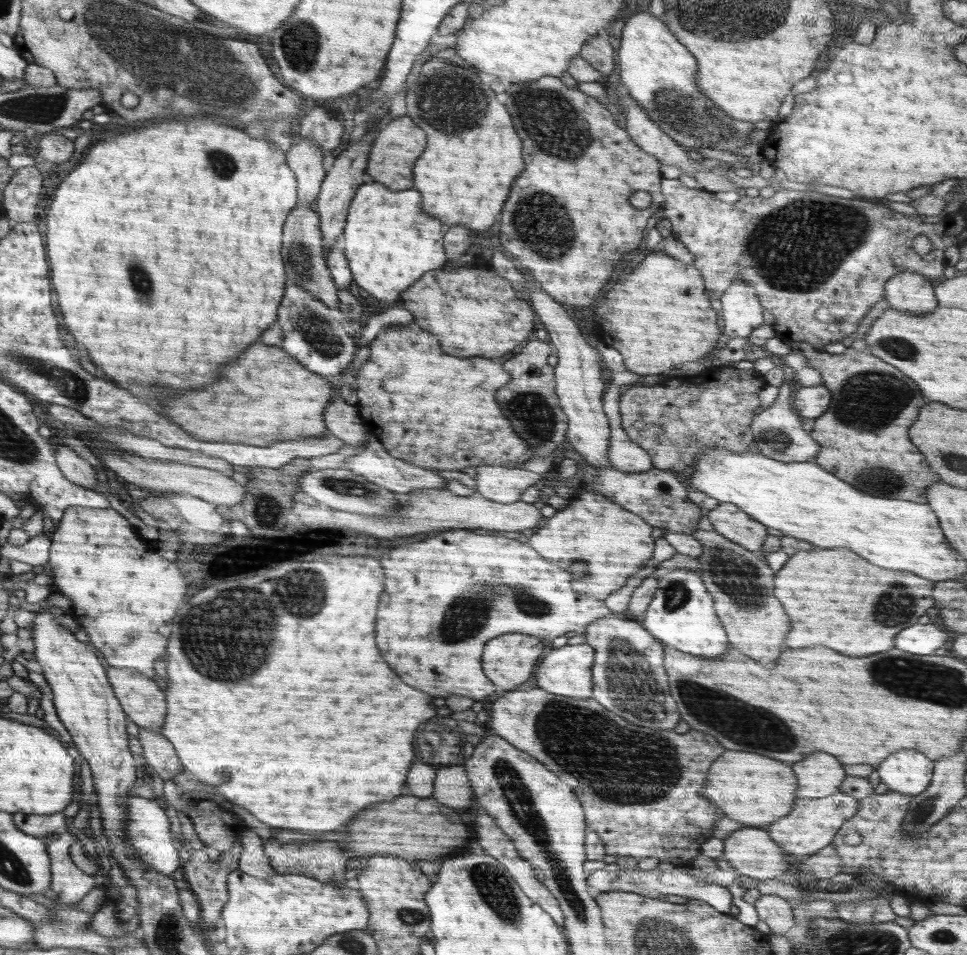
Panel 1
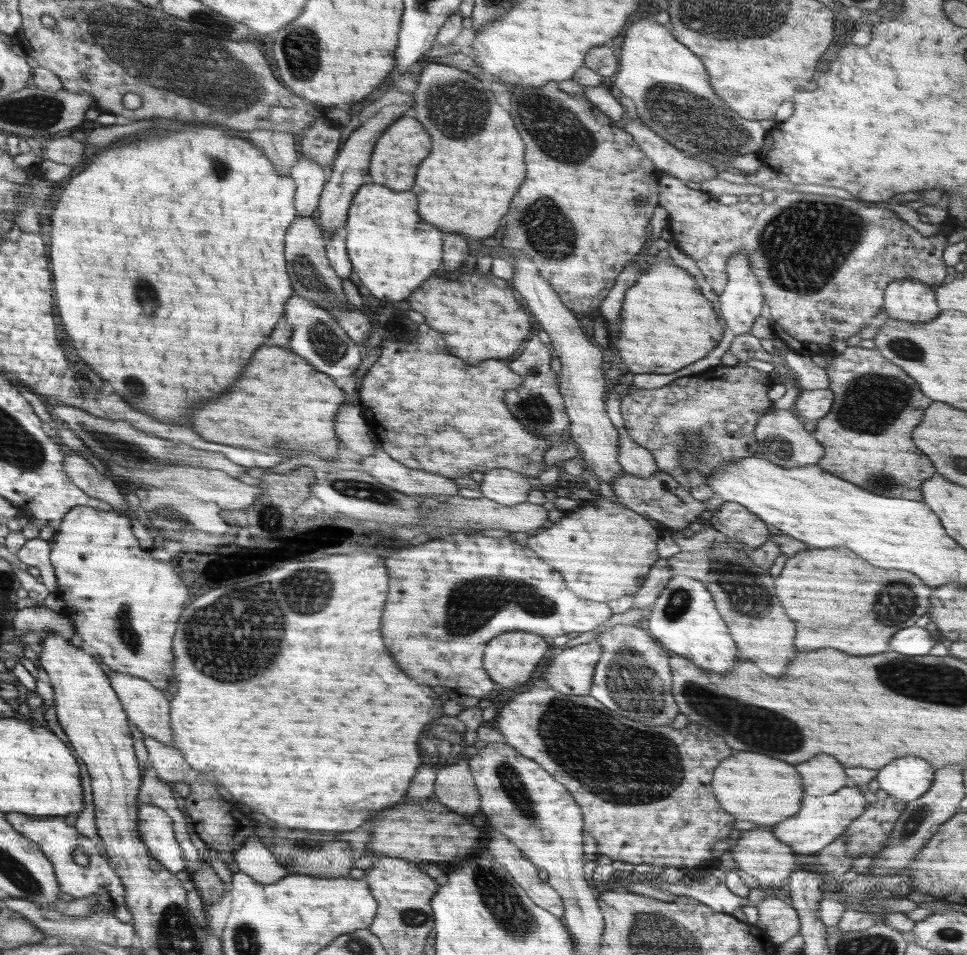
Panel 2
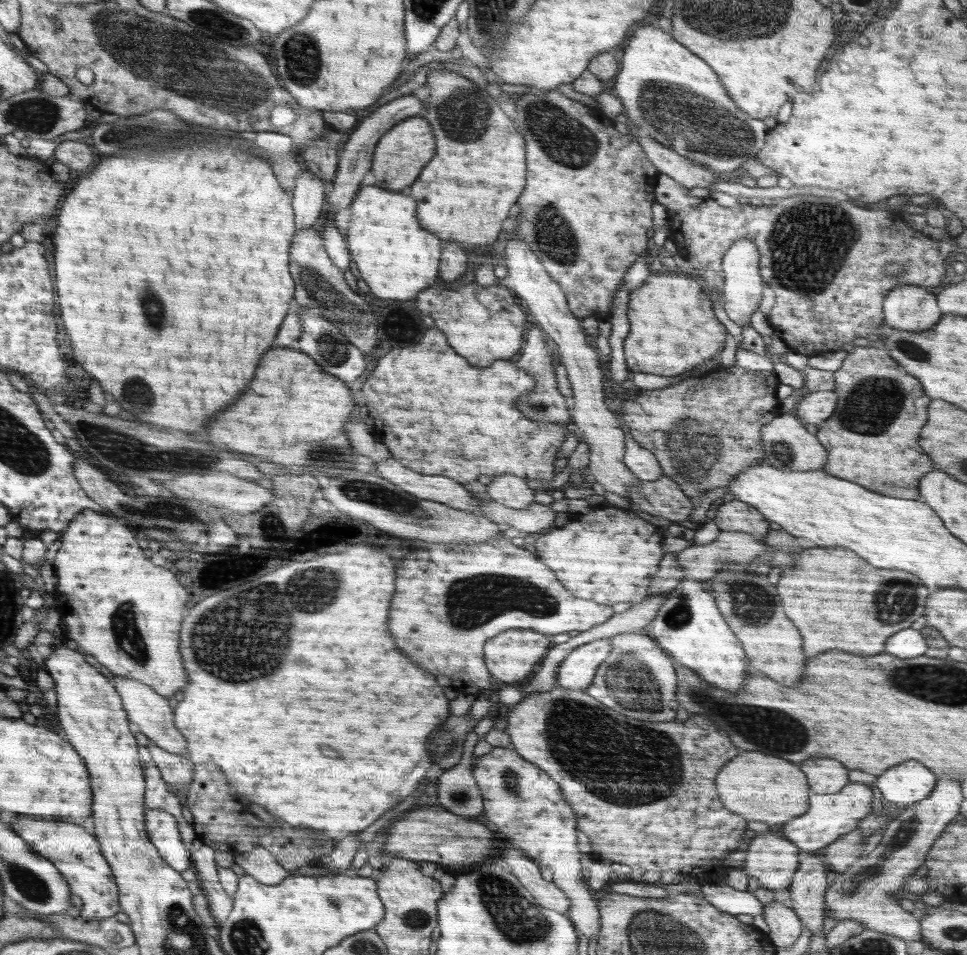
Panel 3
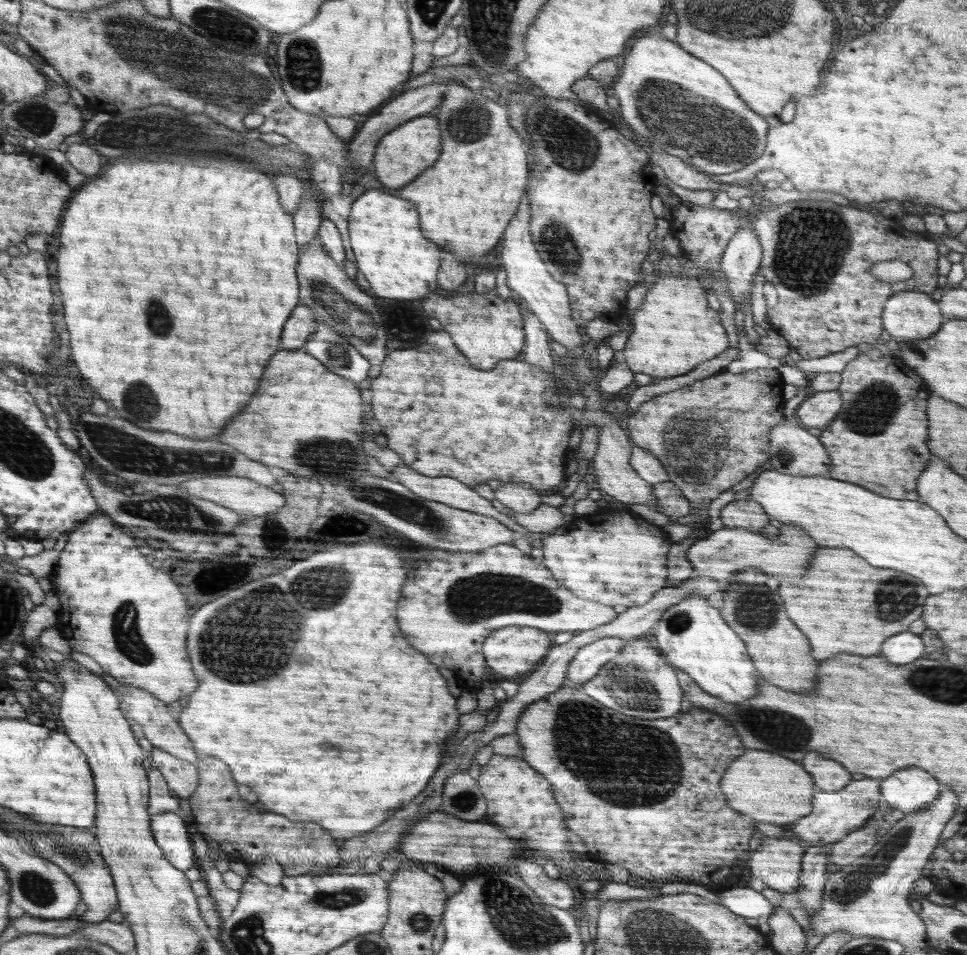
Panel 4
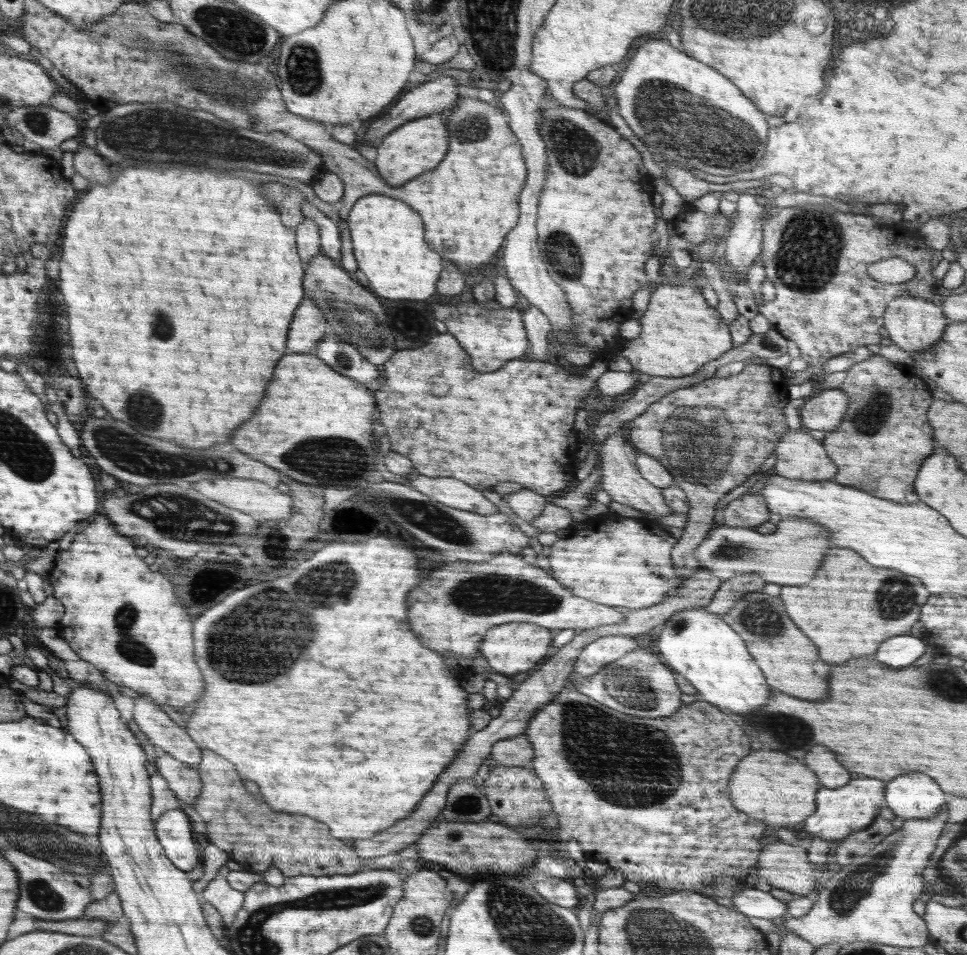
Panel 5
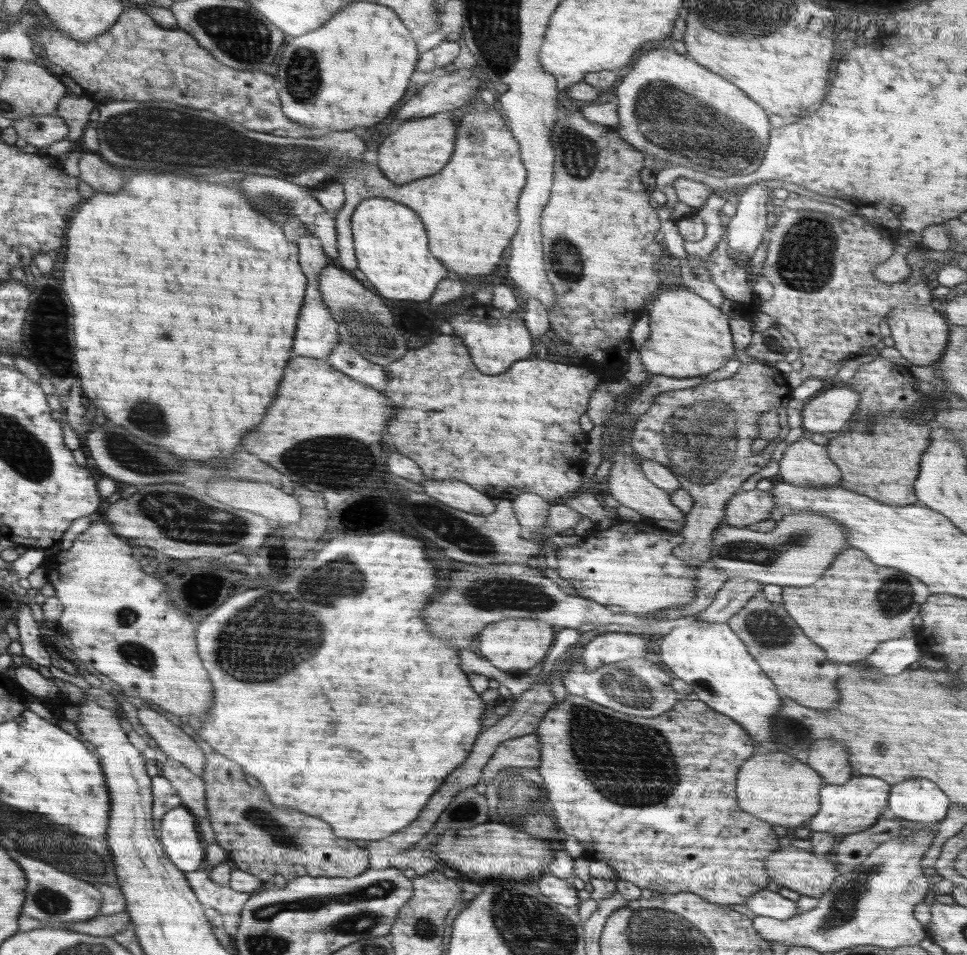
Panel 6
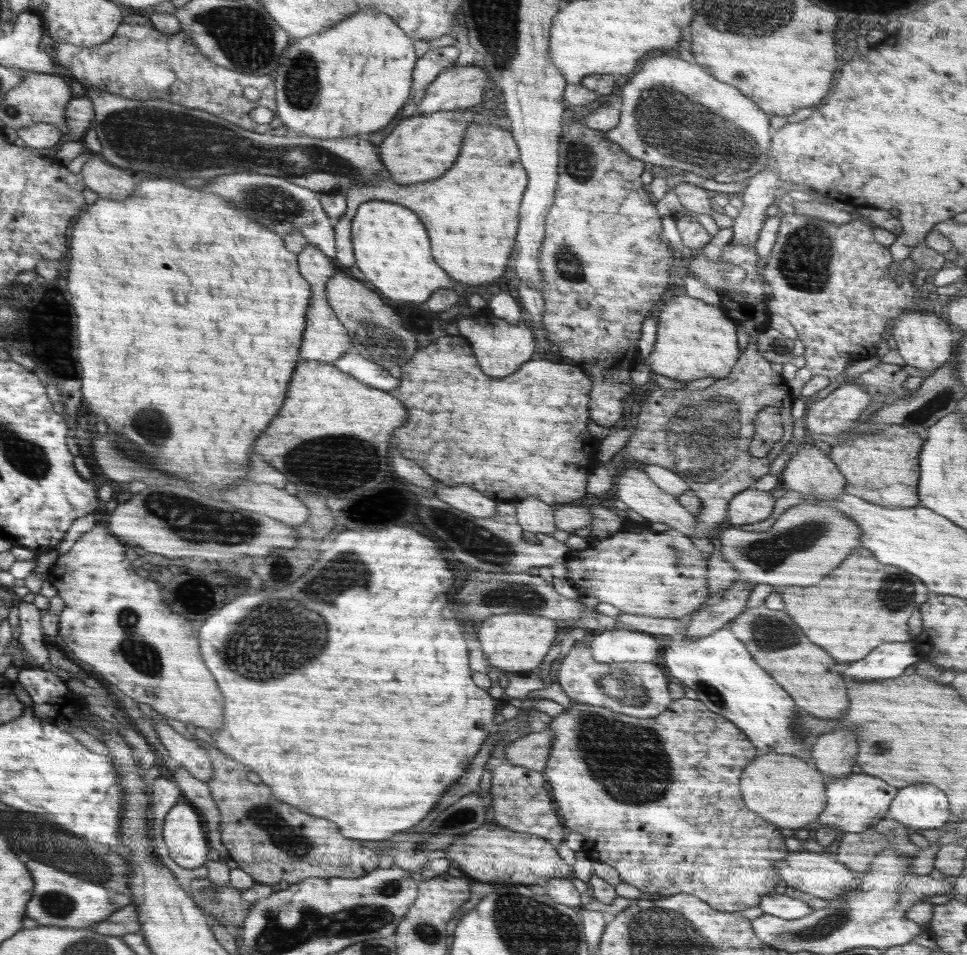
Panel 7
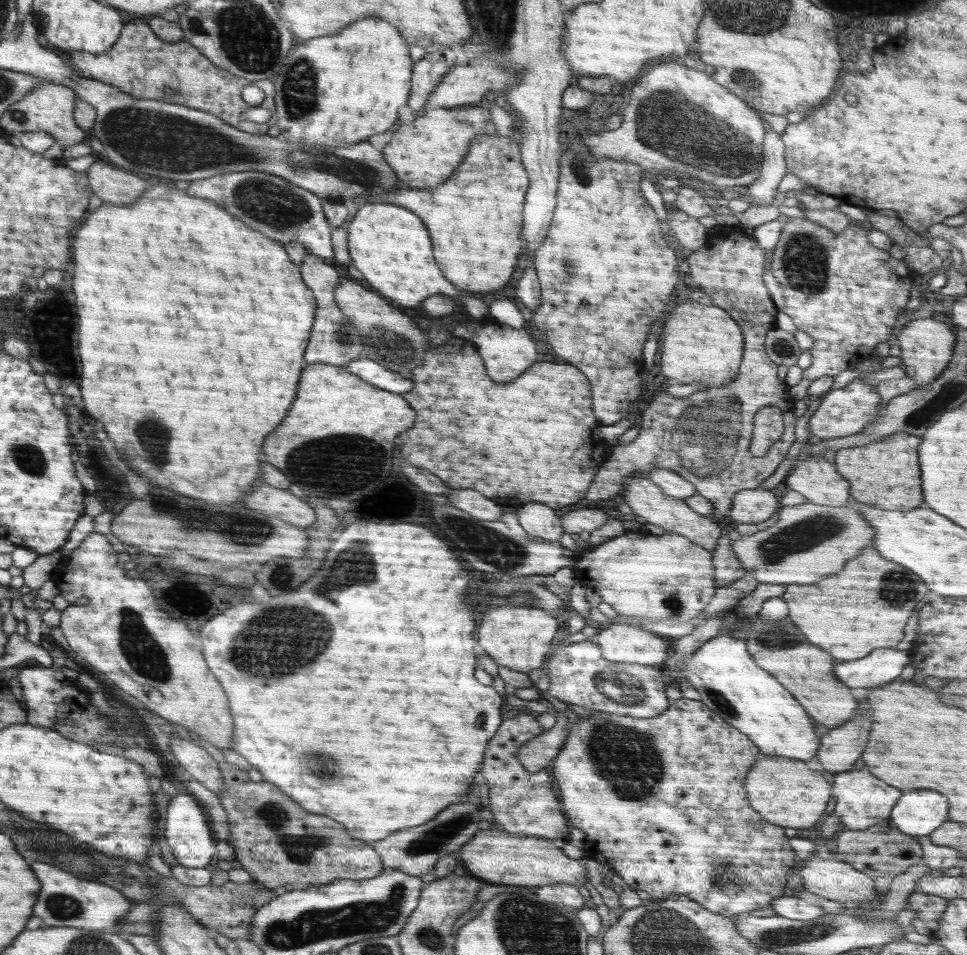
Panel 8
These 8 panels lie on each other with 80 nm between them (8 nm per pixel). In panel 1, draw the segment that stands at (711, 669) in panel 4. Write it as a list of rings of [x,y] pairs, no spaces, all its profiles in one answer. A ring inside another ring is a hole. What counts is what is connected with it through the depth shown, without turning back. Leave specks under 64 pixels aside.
[[[672,570],[670,574],[658,577],[658,590],[642,618],[641,626],[664,645],[682,650],[692,656],[718,658],[728,648],[726,632],[720,624],[719,616],[712,608],[714,601],[702,582],[698,572],[693,570]]]

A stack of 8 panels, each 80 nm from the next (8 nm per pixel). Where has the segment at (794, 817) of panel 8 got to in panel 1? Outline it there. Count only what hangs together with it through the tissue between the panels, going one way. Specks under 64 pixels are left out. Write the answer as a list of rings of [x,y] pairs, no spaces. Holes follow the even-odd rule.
[[[726,750],[724,758],[720,756],[714,764],[710,765],[708,776],[704,784],[704,794],[710,798],[724,814],[736,822],[742,820],[746,826],[764,826],[776,822],[778,818],[790,814],[797,789],[797,780],[790,766],[764,758],[752,752],[734,752]]]

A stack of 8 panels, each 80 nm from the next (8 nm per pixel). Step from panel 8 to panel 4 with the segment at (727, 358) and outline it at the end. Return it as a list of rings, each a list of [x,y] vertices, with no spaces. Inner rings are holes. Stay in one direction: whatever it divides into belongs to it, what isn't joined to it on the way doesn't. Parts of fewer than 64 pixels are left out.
[[[680,271],[650,286],[644,304],[632,316],[632,324],[634,334],[630,336],[630,342],[626,342],[626,348],[622,350],[624,360],[632,372],[644,372],[655,378],[672,378],[686,374],[700,362],[716,358],[729,347],[728,335],[720,322],[720,314],[708,304],[707,291],[697,278],[687,277],[687,274],[685,276]]]

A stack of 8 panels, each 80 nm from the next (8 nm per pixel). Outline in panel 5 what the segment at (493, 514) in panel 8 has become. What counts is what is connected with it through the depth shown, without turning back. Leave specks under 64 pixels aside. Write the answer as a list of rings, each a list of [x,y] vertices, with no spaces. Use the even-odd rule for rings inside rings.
[[[414,470],[404,477],[409,480],[416,492],[430,496],[430,498],[434,498],[445,506],[476,512],[476,514],[483,516],[496,514],[499,511],[492,502],[484,497],[482,491],[475,490],[460,479],[450,477],[430,478],[414,472]]]

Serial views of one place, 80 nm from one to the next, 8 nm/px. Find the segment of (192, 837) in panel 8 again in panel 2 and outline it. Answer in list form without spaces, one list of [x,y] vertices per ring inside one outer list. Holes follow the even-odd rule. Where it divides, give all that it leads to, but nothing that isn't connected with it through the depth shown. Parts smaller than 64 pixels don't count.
[[[141,804],[138,818],[139,835],[149,848],[151,855],[168,870],[184,870],[182,849],[175,830],[172,830],[172,818],[162,807]]]

